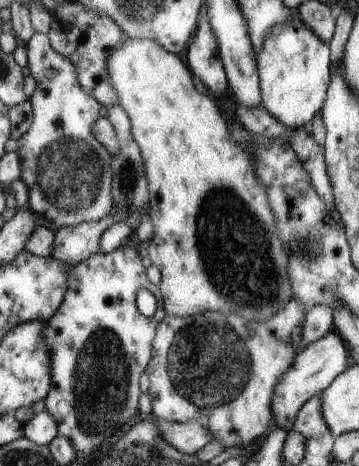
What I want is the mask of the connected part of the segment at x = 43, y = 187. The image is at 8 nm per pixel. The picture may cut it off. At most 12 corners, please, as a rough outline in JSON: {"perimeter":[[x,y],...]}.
{"perimeter":[[34,32],[28,204],[55,230],[112,210],[107,108]]}

